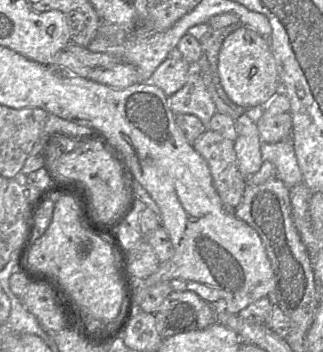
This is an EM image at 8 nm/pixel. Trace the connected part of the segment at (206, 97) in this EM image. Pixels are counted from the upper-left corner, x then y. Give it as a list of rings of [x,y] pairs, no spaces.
[[[191,63],[188,80],[177,92],[168,97],[168,105],[174,115],[192,114],[208,128],[212,116],[217,112],[197,63]]]

